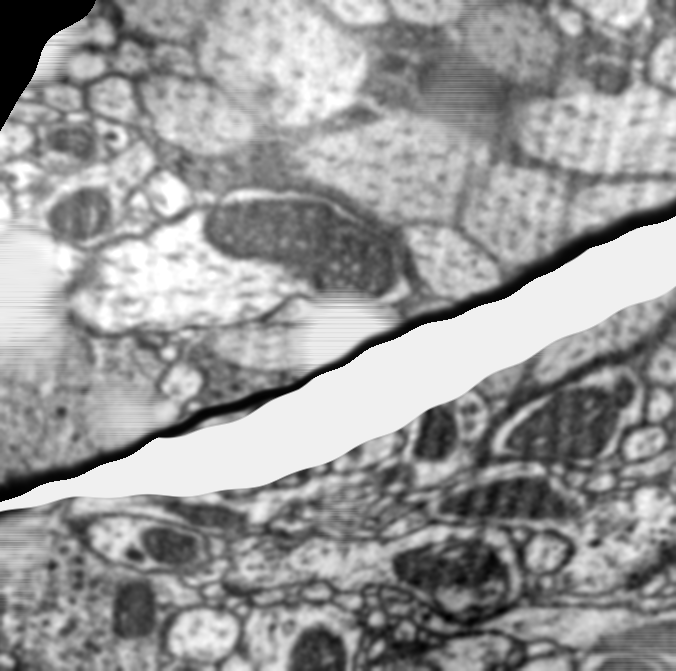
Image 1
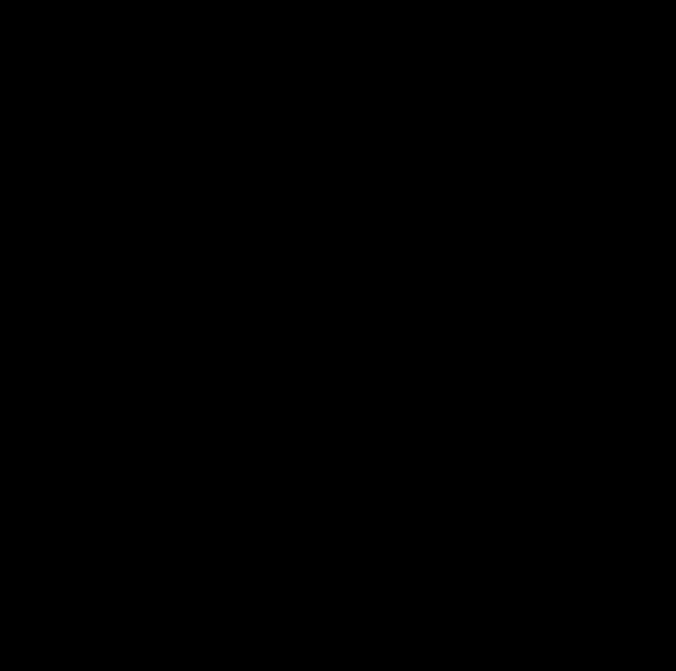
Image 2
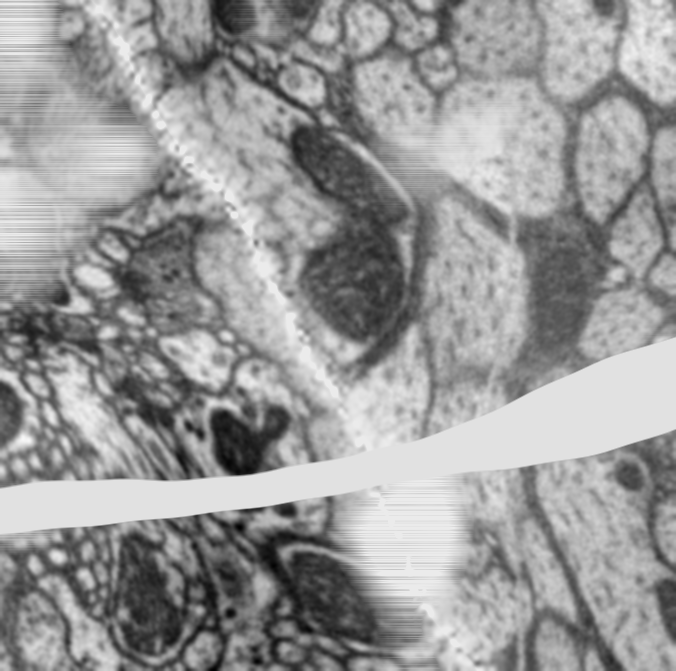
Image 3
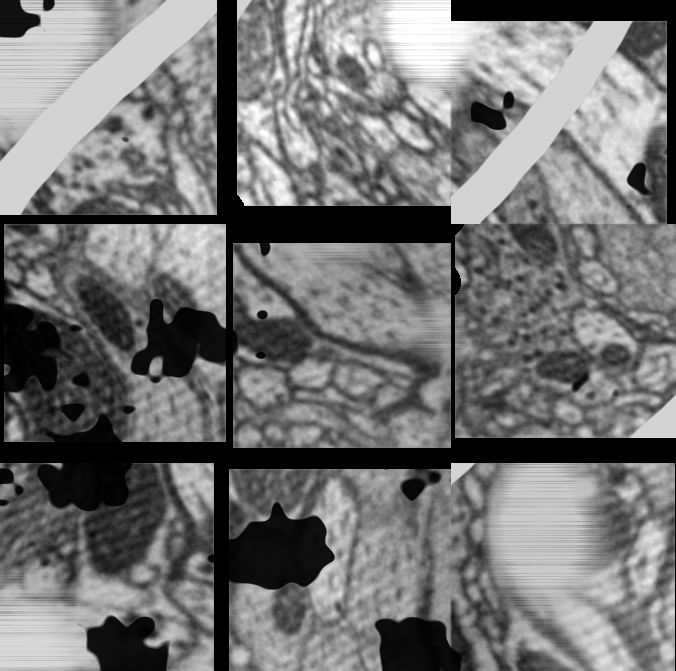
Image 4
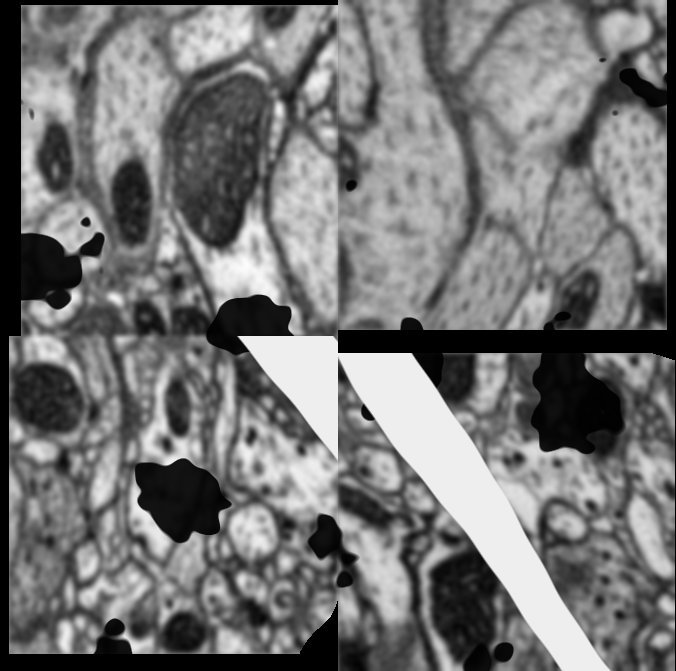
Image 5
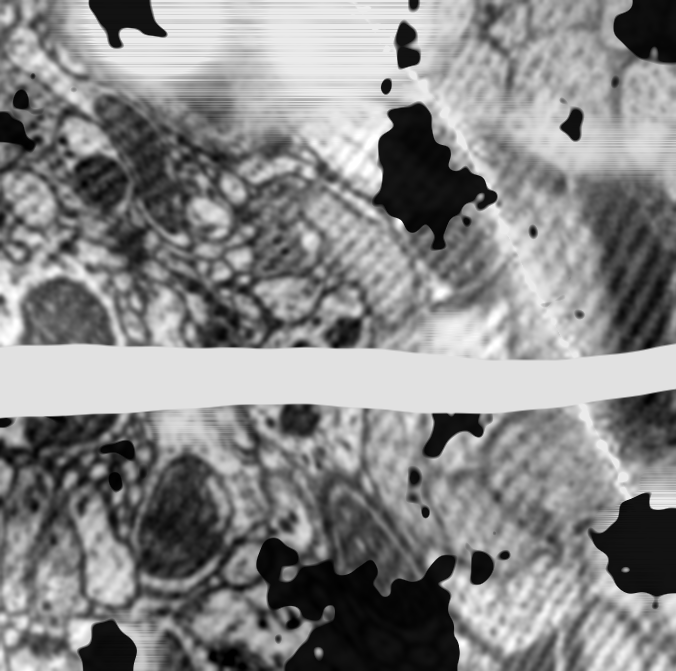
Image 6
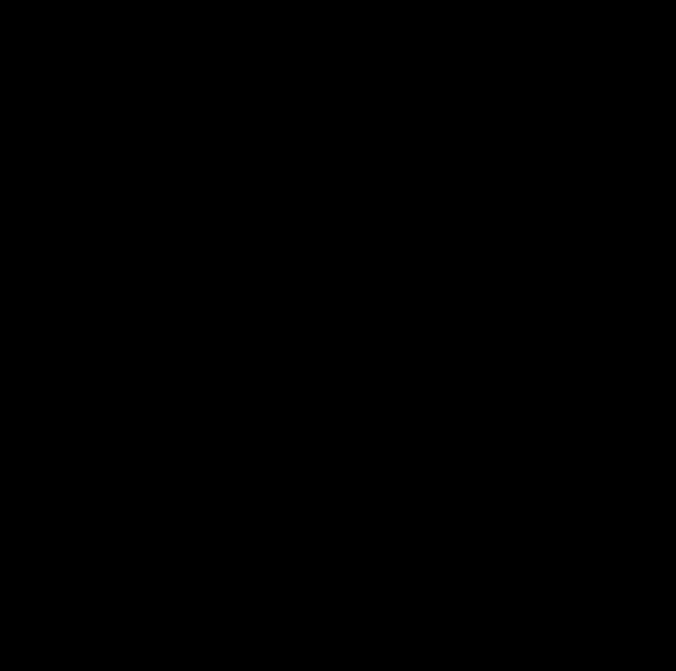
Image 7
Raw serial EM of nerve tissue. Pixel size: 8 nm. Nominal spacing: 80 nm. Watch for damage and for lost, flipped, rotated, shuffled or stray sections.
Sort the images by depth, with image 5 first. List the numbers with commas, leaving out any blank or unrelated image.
5, 4, 1, 3, 6

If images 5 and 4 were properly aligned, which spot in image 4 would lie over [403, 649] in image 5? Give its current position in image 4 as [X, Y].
[600, 655]

